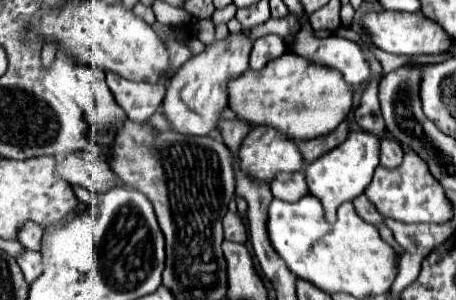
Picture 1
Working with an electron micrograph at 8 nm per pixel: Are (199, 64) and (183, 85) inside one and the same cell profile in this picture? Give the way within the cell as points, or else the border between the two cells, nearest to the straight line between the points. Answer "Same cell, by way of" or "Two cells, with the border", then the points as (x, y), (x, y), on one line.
Same cell, by way of (187, 73)

